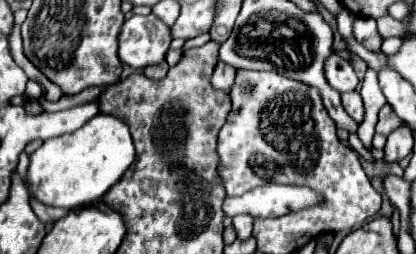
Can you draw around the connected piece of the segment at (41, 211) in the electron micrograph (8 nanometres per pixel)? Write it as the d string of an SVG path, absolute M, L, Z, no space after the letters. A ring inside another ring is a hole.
M31 198L31 206L33 206L35 214L39 216L39 220L41 220L43 224L53 224L53 222L61 220L63 214L67 212L67 210L61 210L61 208L49 208L49 206L43 206L41 202L37 202L37 200L33 200L33 198Z

